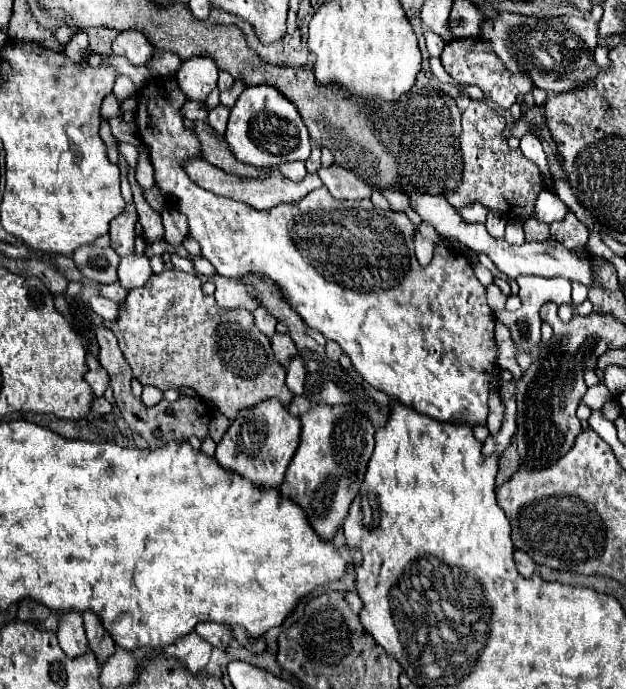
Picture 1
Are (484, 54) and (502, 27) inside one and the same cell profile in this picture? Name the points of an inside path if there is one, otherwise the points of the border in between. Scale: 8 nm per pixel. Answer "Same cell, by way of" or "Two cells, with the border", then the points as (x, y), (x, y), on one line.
Two cells, with the border (481, 36), (482, 39), (489, 41), (493, 45), (494, 51), (506, 66), (506, 69), (509, 69), (512, 73), (526, 73), (532, 79), (535, 86)

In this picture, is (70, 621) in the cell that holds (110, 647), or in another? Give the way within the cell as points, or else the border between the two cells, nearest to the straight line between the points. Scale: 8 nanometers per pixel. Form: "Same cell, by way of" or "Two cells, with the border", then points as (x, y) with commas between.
Two cells, with the border (83, 612), (83, 624), (84, 629), (86, 630), (89, 648)

